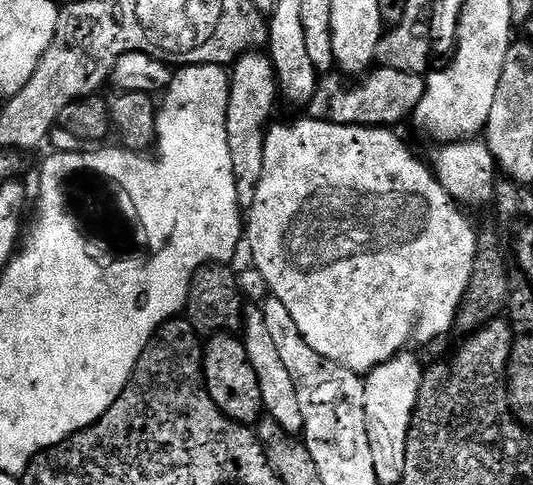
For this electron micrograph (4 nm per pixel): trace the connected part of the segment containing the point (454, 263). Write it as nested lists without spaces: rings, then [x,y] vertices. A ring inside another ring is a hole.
[[[303,117],[292,124],[273,122],[266,137],[266,161],[262,165],[262,181],[256,194],[256,228],[252,231],[252,263],[258,274],[269,287],[271,298],[286,305],[298,333],[322,357],[355,371],[357,375],[367,376],[378,365],[390,362],[401,354],[415,333],[420,339],[436,339],[450,332],[456,325],[456,314],[460,302],[470,285],[474,271],[476,239],[478,227],[460,212],[461,204],[452,198],[446,188],[437,179],[435,170],[428,167],[399,139],[395,130],[387,127],[359,127],[358,125],[338,125],[325,119]]]

